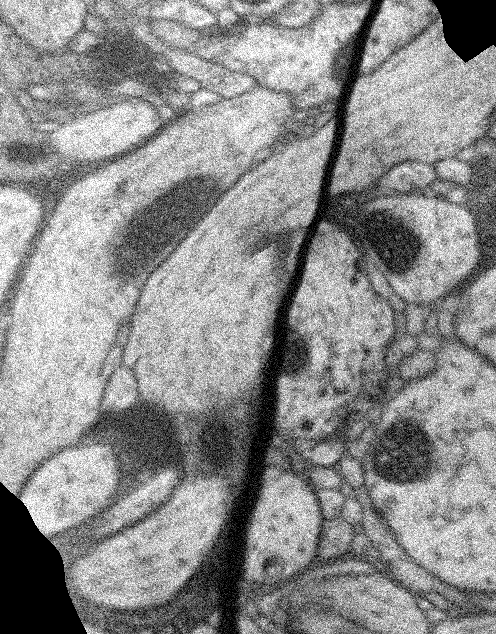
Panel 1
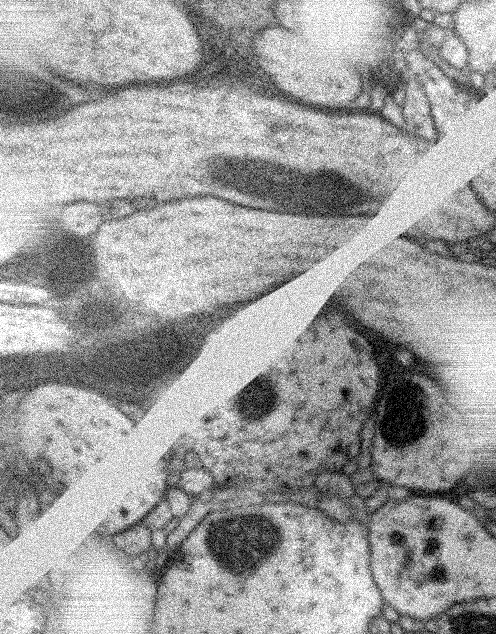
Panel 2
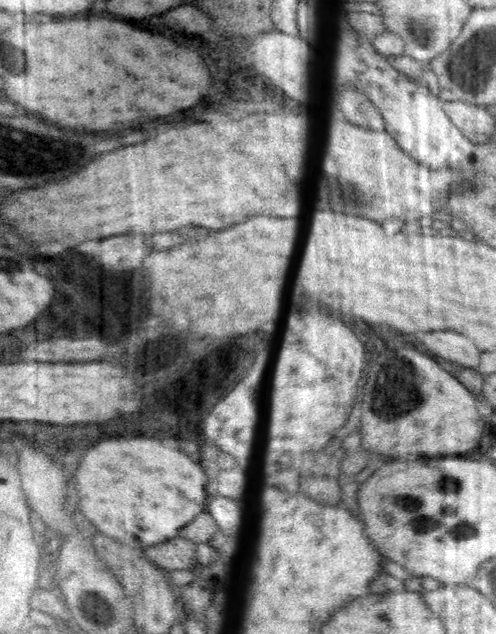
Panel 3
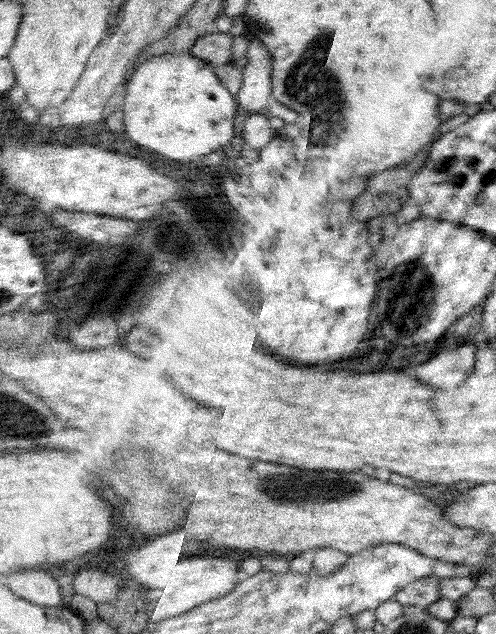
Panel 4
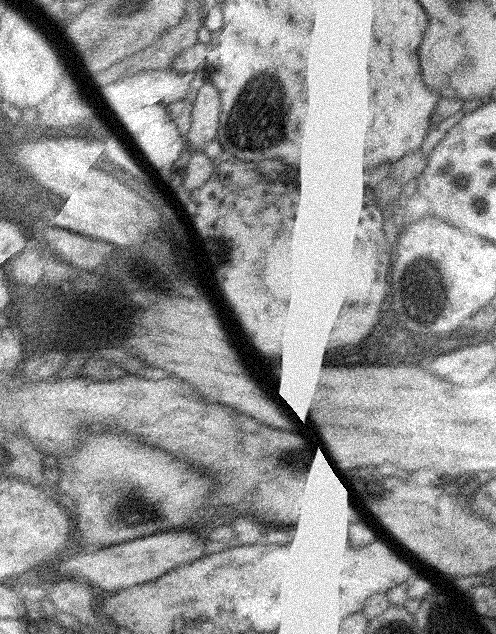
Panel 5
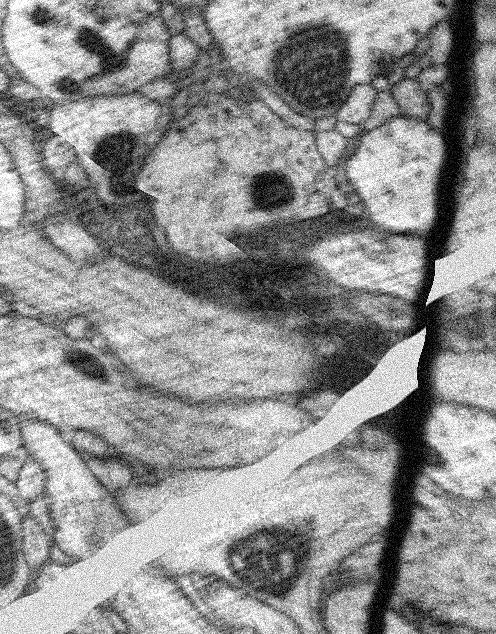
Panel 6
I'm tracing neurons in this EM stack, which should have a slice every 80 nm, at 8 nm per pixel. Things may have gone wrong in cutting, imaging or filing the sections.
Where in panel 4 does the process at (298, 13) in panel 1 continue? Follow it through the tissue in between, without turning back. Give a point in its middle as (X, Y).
(421, 594)

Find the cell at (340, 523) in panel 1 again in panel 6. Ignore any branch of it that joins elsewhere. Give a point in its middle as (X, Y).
(410, 98)

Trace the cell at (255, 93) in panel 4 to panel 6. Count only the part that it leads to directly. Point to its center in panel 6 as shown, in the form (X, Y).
(356, 108)

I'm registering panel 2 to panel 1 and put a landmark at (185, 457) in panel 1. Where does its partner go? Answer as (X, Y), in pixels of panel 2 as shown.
(54, 299)

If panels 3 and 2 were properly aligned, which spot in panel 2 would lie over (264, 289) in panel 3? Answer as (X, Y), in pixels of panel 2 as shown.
(216, 272)

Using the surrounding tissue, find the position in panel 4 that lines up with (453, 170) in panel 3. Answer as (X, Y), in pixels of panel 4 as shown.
(424, 544)

